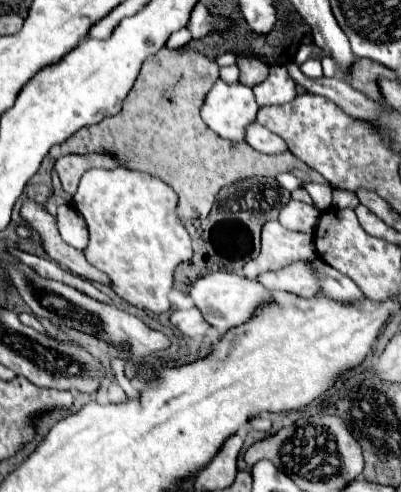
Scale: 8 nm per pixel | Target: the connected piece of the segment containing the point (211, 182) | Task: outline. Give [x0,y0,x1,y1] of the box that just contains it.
[49,48,327,220]

